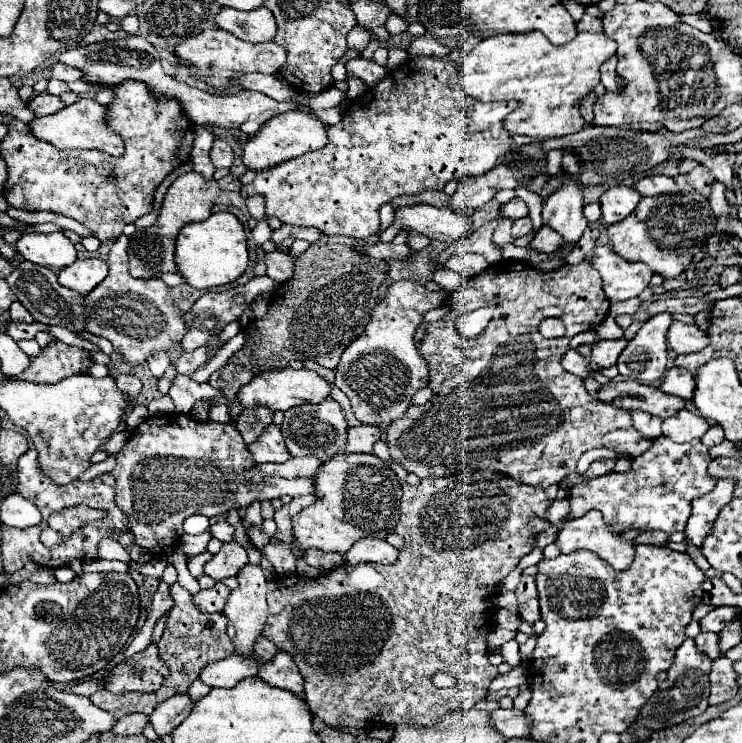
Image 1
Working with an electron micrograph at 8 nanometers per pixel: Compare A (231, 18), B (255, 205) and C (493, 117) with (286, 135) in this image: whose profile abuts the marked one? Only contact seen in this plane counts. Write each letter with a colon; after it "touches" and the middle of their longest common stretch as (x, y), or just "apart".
A: apart
B: apart
C: touches (300, 155)

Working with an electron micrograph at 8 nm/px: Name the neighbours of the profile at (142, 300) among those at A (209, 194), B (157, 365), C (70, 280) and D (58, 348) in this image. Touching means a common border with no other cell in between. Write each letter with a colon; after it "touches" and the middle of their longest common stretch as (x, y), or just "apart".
A: touches (138, 277)
B: touches (155, 352)
C: touches (97, 284)
D: apart

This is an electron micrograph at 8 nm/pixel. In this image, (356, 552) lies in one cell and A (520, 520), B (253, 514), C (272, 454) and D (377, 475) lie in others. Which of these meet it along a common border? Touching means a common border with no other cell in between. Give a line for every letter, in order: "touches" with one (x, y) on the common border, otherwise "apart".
A: touches (373, 563)
B: apart
C: apart
D: touches (361, 538)

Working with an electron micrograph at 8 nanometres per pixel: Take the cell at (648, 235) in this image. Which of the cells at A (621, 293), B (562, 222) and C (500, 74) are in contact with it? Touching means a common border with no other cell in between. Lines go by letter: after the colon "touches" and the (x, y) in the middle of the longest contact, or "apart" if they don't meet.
A: touches (630, 261)
B: apart
C: apart

